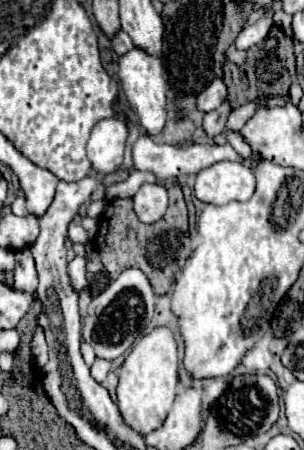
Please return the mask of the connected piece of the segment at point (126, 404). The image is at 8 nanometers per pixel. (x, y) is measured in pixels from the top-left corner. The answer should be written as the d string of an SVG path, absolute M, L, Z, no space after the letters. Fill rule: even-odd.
M156 326L150 334L142 336L134 342L132 352L126 356L122 370L120 370L120 382L116 388L118 396L118 408L138 434L148 434L162 426L168 410L172 408L178 386L178 348L176 340L172 336L172 330L168 326Z

